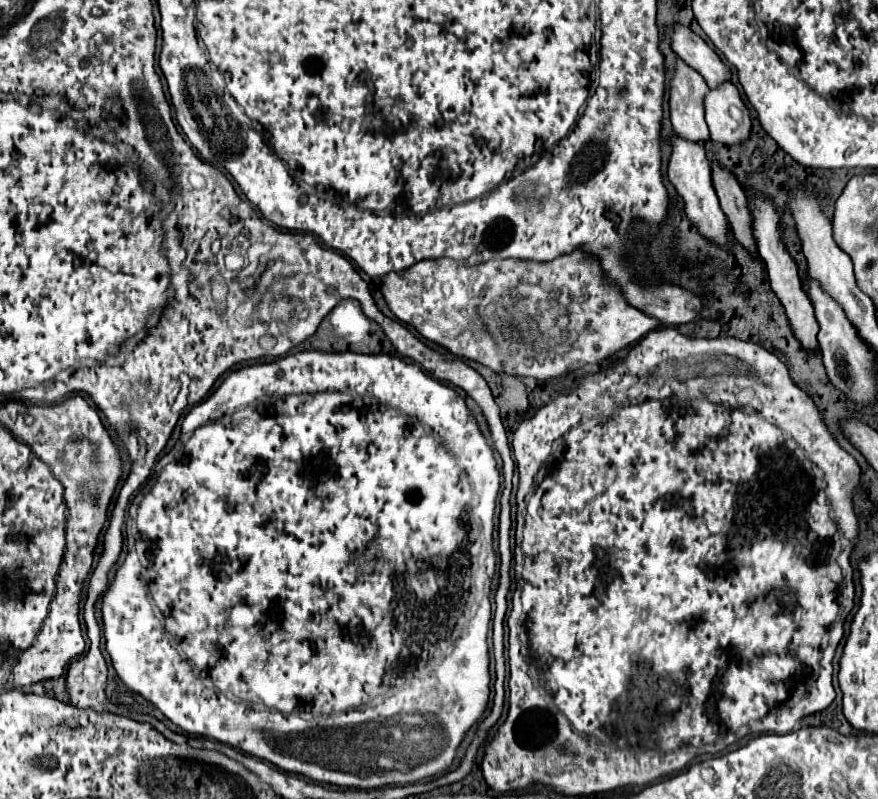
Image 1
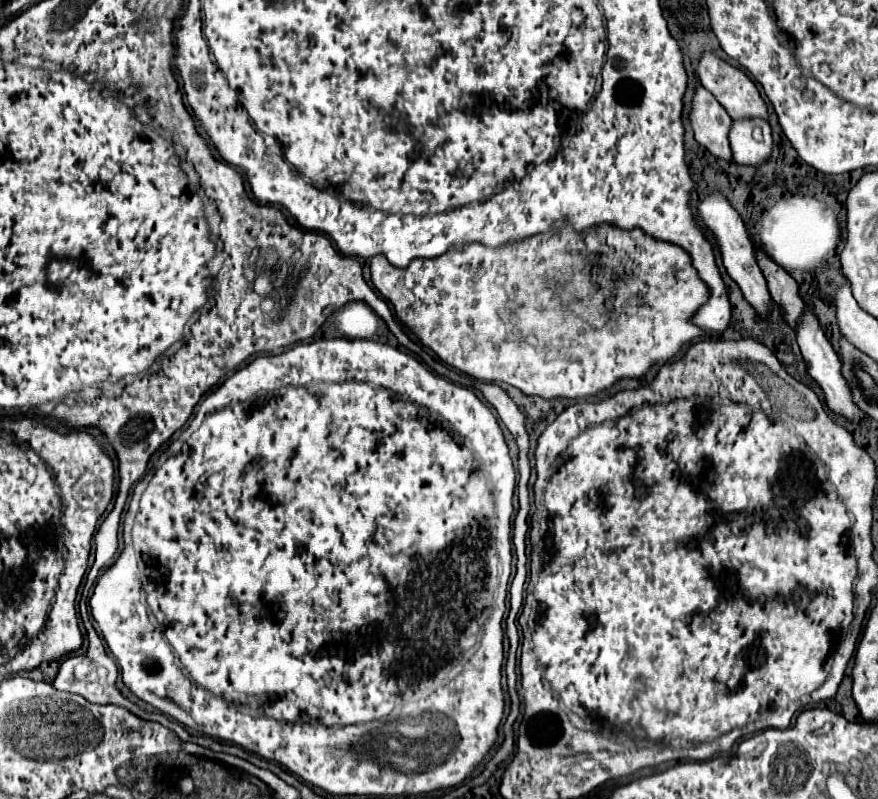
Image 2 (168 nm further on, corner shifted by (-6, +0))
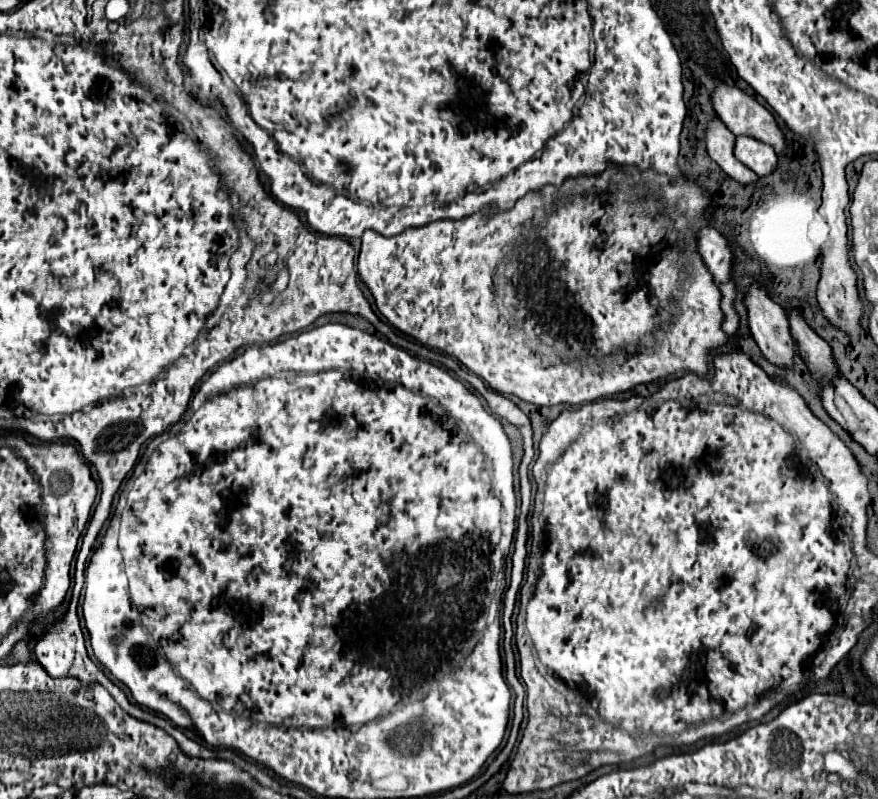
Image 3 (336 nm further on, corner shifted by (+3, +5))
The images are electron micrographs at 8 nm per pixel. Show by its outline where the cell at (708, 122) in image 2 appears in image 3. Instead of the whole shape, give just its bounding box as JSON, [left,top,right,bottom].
[704,116,758,184]

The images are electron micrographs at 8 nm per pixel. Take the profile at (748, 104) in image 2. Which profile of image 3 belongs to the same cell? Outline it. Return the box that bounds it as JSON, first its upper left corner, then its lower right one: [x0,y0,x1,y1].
[710,84,786,152]

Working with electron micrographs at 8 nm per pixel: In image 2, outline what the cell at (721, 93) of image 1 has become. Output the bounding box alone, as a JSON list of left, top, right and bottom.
[731,119,773,167]

